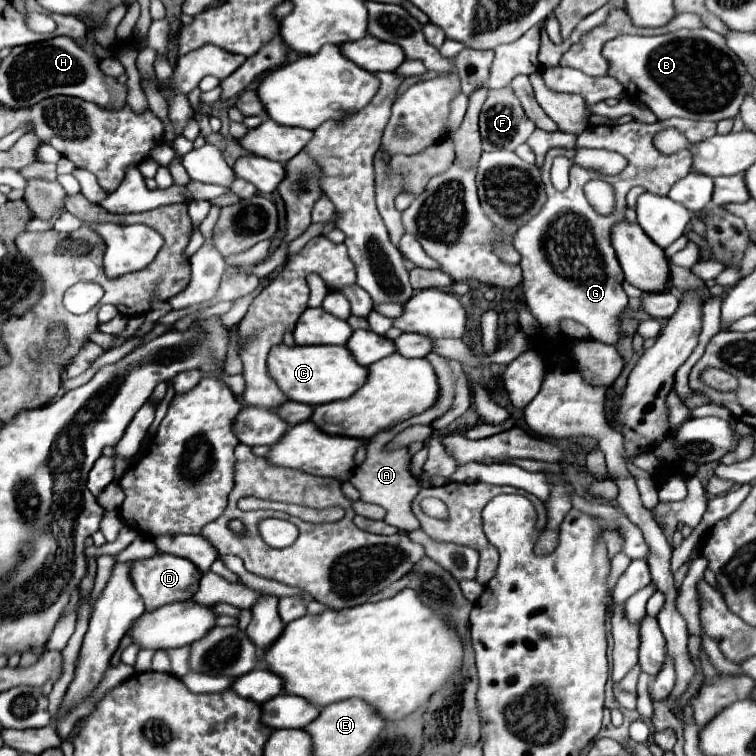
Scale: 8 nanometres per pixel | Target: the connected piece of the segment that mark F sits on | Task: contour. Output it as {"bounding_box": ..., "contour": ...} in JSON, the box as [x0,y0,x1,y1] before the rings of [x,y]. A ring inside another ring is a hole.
{"bounding_box":[479,86,535,150],"contour":[[[511,86],[489,90],[479,116],[483,150],[515,150],[535,130]]]}

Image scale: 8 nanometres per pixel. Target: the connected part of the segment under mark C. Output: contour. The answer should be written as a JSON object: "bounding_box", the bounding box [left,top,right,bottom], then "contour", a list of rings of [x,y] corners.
{"bounding_box":[267,342,367,406],"contour":[[[281,342],[271,348],[267,368],[269,376],[289,400],[309,406],[349,398],[359,386],[363,386],[367,376],[367,368],[359,366],[345,346],[287,346]]]}

